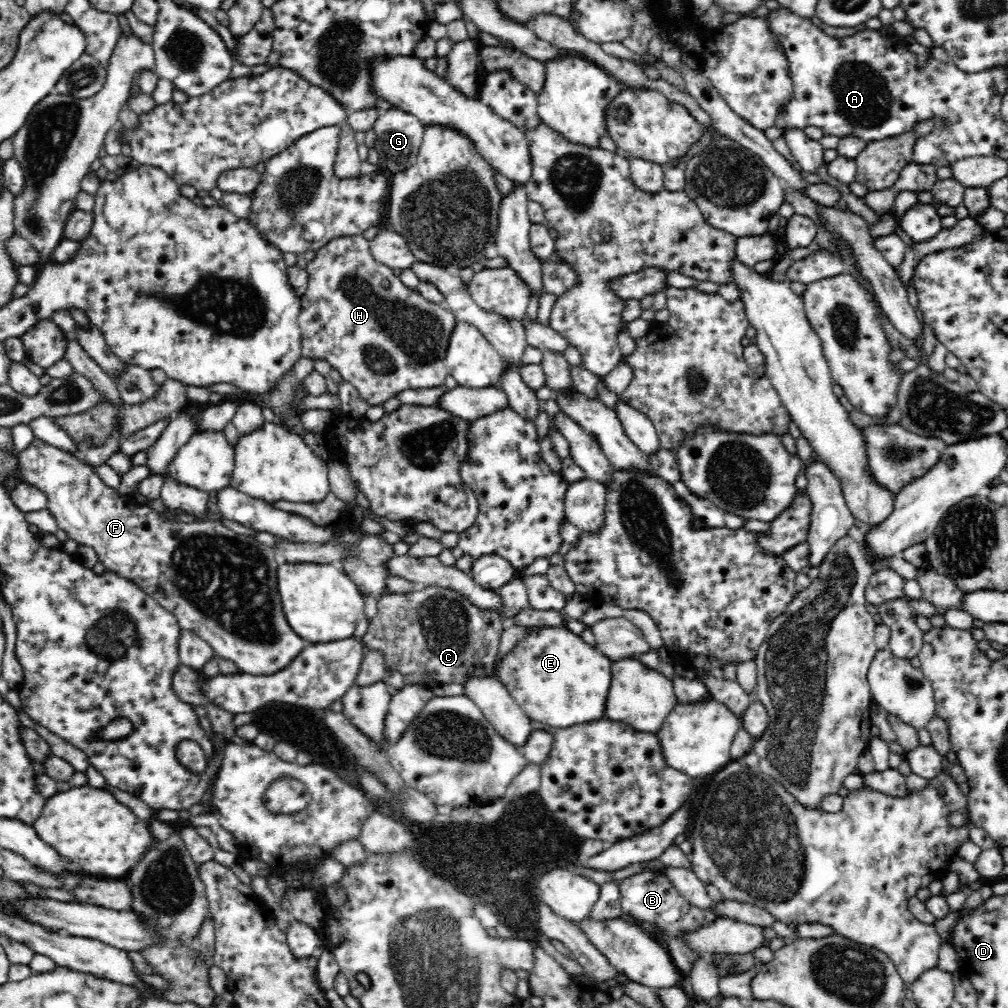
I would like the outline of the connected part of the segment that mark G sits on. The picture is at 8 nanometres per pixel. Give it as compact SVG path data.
M392 107L379 112L371 132L376 133L375 150L380 156L379 170L396 174L415 163L425 125L417 116Z

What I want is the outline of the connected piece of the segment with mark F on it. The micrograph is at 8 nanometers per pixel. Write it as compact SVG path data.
M38 439L34 446L20 452L18 458L22 479L46 495L46 509L54 515L58 528L64 530L69 539L80 546L93 548L98 563L103 564L106 571L134 581L144 593L174 613L181 630L194 631L210 645L216 656L234 662L240 673L274 674L286 668L302 652L306 640L292 630L282 610L277 585L280 562L272 547L261 544L254 536L236 534L220 520L170 521L146 504L129 506L124 503L124 496L104 484L93 468Z

